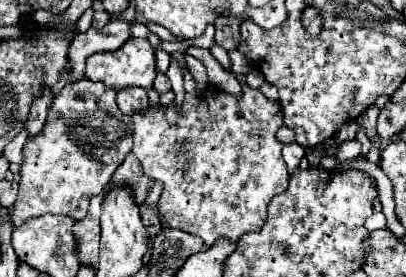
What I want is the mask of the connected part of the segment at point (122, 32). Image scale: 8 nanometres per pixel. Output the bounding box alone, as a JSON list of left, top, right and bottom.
[69,20,131,82]

